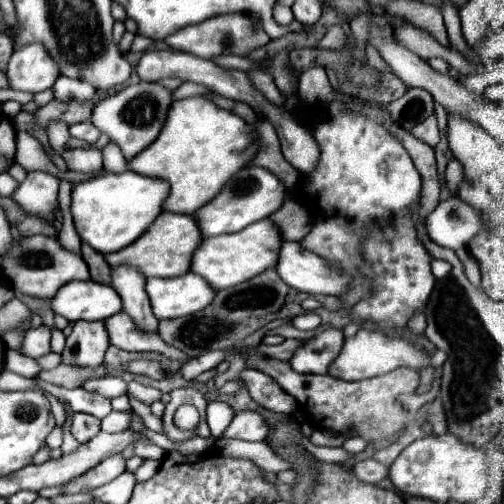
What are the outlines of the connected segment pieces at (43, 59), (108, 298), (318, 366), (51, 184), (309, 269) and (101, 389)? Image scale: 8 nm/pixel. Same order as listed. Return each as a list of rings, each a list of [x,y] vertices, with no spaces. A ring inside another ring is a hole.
[[[39,42],[19,46],[7,66],[7,78],[11,82],[11,88],[33,94],[51,88],[59,74],[59,66],[55,64],[47,48]]]
[[[93,280],[67,282],[51,298],[51,310],[69,322],[105,320],[93,316],[113,316],[115,312],[121,312],[121,300],[111,286],[97,284]]]
[[[323,330],[307,340],[291,358],[291,366],[303,374],[327,374],[331,362],[339,356],[343,346],[341,330]]]
[[[33,170],[13,192],[13,200],[29,214],[43,216],[53,222],[53,210],[57,208],[59,180],[47,172]]]
[[[299,242],[281,244],[275,270],[285,284],[307,294],[339,296],[349,286],[349,276],[329,268],[323,258],[301,248]]]
[[[97,378],[97,380],[87,380],[87,384],[83,384],[85,390],[95,390],[107,398],[117,398],[117,396],[125,396],[127,394],[127,382],[123,378]]]

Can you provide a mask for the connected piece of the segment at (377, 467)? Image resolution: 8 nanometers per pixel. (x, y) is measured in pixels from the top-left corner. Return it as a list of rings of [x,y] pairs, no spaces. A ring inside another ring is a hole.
[[[373,458],[367,460],[359,460],[353,466],[353,472],[359,476],[359,480],[369,482],[369,484],[379,484],[381,480],[385,480],[389,476],[389,466],[385,466],[383,462],[377,462]]]

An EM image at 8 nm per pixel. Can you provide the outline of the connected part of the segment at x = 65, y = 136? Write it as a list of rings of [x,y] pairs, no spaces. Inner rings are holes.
[[[51,120],[47,124],[47,134],[49,134],[49,144],[57,154],[65,152],[65,142],[69,140],[69,128],[65,122],[59,120]]]

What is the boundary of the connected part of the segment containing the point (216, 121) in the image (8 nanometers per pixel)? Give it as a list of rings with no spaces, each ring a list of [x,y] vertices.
[[[203,96],[175,100],[169,106],[165,124],[155,142],[129,160],[129,170],[169,182],[169,196],[163,202],[163,212],[193,214],[243,166],[251,162],[257,152],[255,128],[227,110],[217,108]]]

